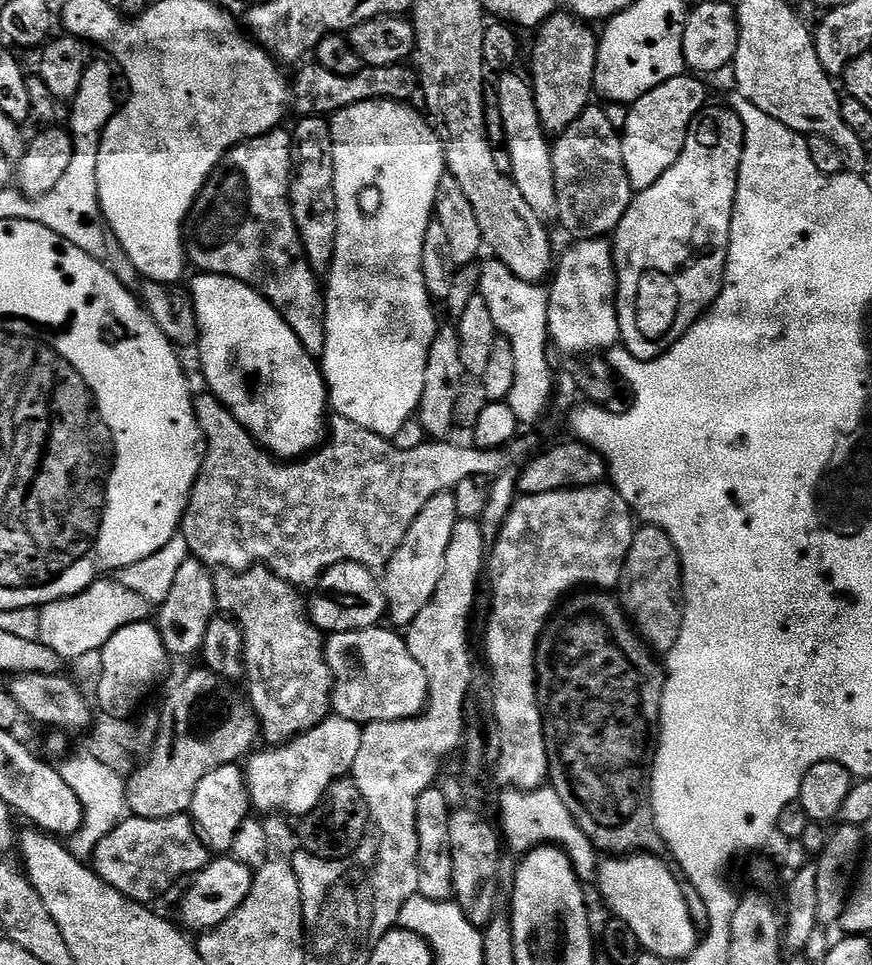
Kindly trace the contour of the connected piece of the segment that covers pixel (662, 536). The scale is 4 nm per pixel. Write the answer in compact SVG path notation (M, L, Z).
M652 524L637 527L634 538L630 542L630 554L626 554L622 578L618 585L618 599L620 607L639 632L640 639L652 649L653 653L671 652L672 647L678 642L678 634L682 630L684 621L684 575L680 569L678 550L661 528L655 528Z

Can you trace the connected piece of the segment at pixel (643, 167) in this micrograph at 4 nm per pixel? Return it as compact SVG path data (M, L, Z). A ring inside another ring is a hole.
M685 74L678 78L670 78L670 82L662 82L662 86L654 86L650 94L642 94L627 109L628 117L622 124L622 155L626 173L629 174L634 193L644 192L682 154L682 146L686 146L686 134L699 112L704 111L708 100L708 88L701 77L696 74Z

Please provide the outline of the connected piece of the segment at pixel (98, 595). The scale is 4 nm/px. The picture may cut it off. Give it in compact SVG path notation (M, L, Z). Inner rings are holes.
M101 578L86 591L65 600L55 600L40 608L40 643L50 646L65 661L99 653L112 635L131 624L149 619L150 605L132 590L126 590L115 579Z

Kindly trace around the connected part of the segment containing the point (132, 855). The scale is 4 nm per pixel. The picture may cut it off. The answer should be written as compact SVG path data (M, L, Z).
M191 815L147 820L132 816L120 821L96 848L94 871L126 898L148 906L159 892L173 887L183 876L195 877L210 863L210 849L204 843Z

